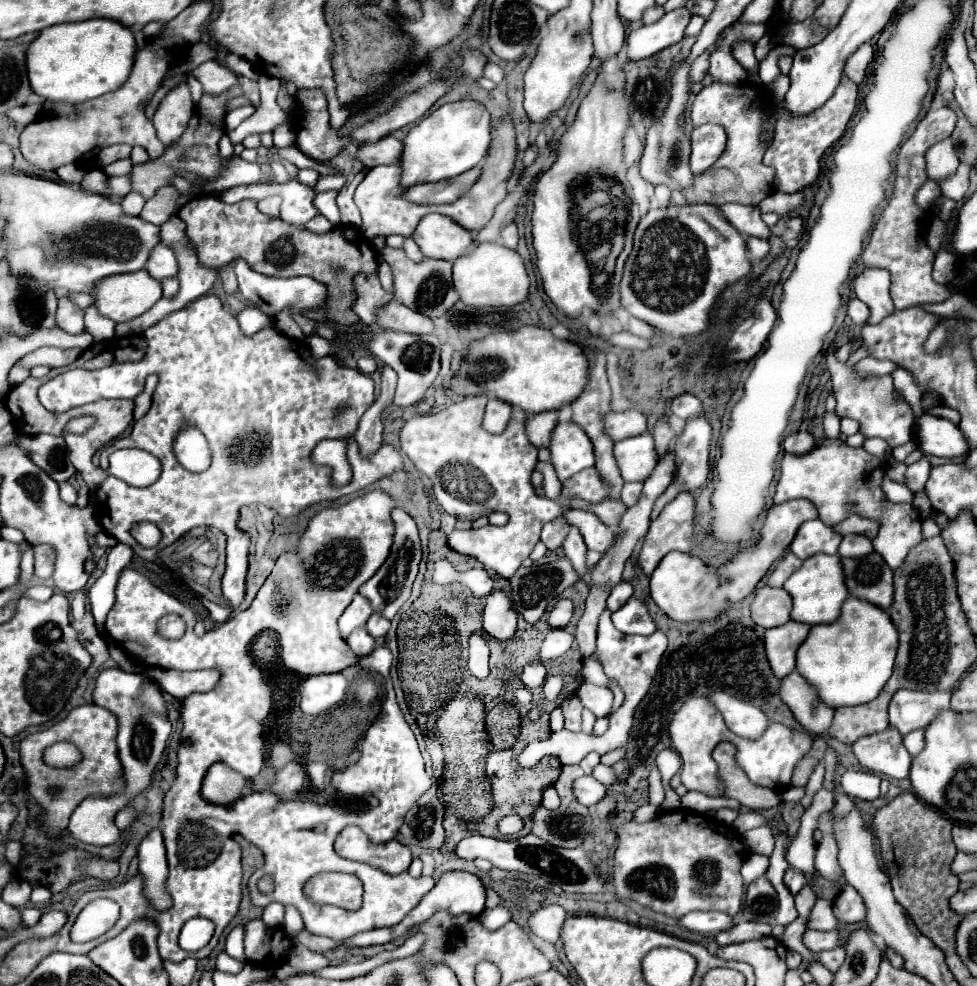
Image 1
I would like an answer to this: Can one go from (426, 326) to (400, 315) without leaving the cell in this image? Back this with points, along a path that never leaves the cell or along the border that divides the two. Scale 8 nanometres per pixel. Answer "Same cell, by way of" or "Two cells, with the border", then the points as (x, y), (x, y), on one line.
Same cell, by way of (412, 322)

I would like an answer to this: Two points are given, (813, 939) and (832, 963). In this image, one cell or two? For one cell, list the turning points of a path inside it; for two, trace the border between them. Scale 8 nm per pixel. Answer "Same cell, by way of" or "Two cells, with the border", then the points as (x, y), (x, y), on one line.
Two cells, with the border (816, 956), (820, 952), (833, 950), (834, 948), (840, 947), (843, 944)

